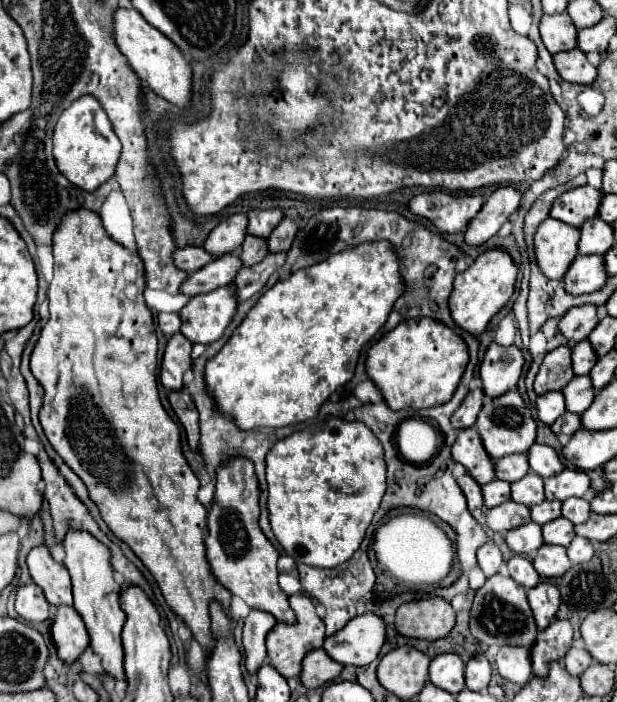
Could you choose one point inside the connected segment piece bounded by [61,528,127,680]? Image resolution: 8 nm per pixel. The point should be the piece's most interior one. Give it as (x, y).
(96, 594)

